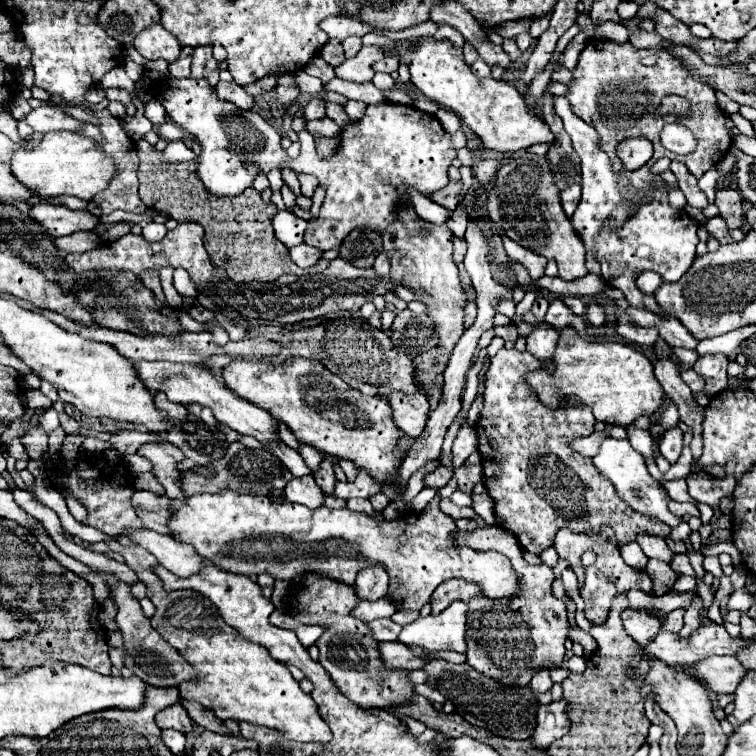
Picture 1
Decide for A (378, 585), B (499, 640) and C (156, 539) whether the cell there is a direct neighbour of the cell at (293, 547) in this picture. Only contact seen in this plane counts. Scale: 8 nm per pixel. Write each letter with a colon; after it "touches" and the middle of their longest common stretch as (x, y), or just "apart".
A: touches (381, 567)
B: touches (476, 583)
C: touches (192, 546)

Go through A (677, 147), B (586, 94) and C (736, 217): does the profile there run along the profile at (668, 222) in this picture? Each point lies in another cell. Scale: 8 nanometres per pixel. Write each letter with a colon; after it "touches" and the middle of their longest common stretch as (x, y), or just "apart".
A: apart
B: touches (599, 146)
C: apart

